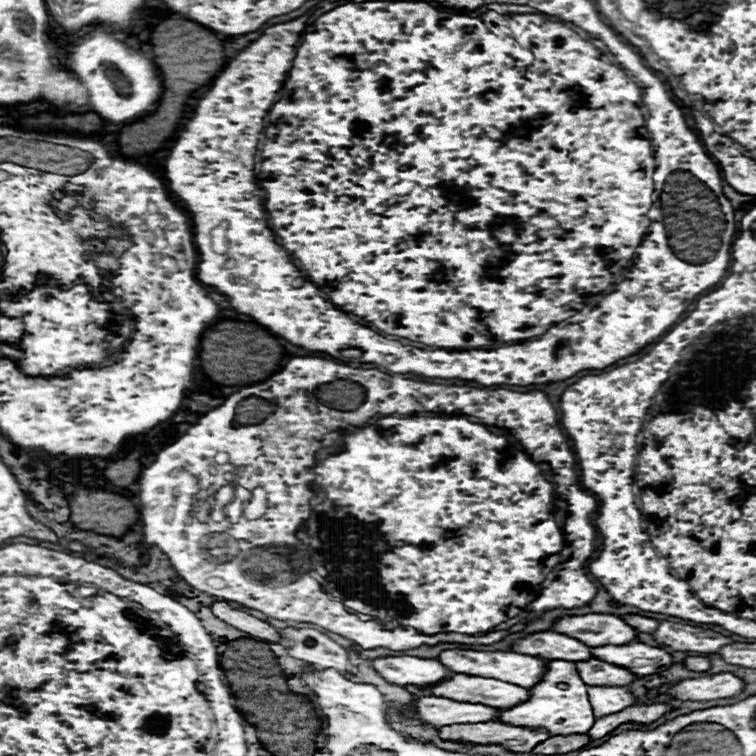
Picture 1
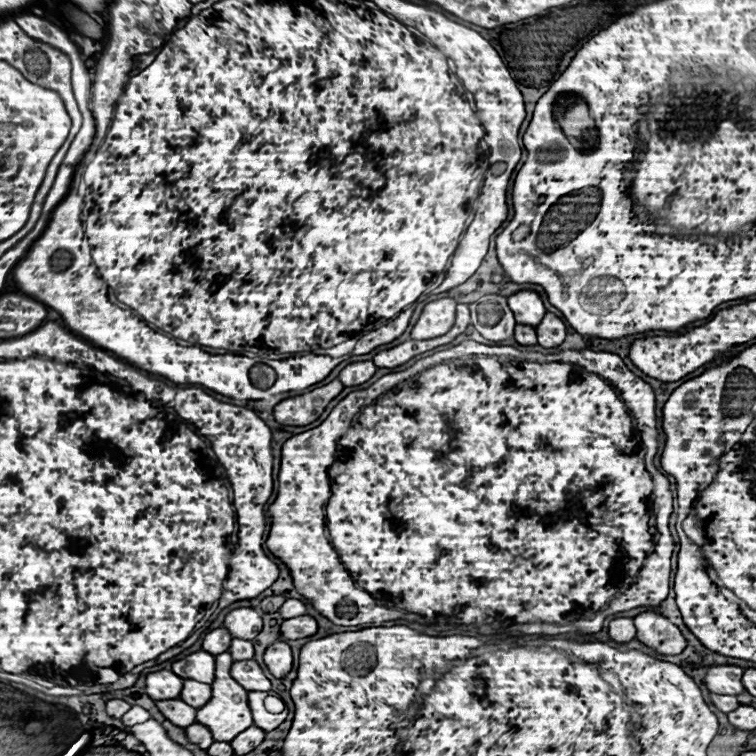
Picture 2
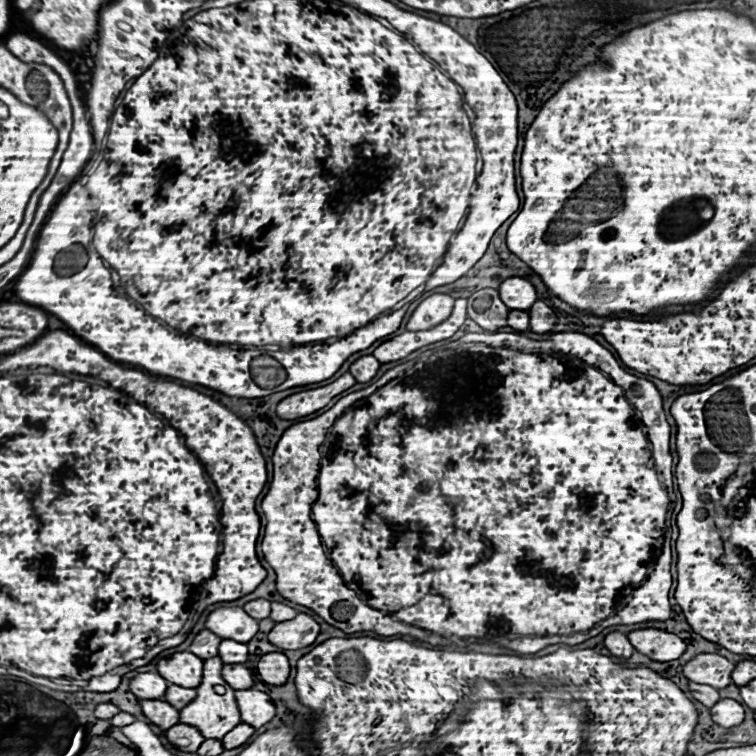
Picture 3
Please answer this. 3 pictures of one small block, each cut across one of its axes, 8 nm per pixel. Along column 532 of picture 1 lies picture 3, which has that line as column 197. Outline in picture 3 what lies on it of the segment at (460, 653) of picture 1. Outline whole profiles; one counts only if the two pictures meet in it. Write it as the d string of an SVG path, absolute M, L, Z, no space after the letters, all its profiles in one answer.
M176 652L170 658L162 658L156 668L168 684L186 684L186 688L196 688L202 682L202 658L192 652Z

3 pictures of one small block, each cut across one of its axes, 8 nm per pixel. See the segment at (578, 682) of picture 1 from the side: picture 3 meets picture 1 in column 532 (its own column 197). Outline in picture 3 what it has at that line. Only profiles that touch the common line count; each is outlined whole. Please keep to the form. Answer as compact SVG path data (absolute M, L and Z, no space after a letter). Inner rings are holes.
M218 656L204 660L204 676L202 676L200 686L196 688L196 698L180 710L180 722L182 724L194 724L196 728L202 728L202 736L216 738L216 740L222 740L222 736L226 736L234 726L240 724L240 712L238 712L238 706L236 706L236 700L234 700L234 690L222 680L220 670L222 670L222 660ZM216 684L224 686L226 692L216 694L212 690Z

